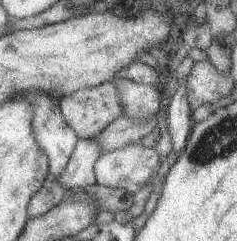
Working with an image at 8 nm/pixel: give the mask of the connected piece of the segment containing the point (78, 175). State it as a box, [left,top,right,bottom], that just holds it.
[53,138,102,193]

